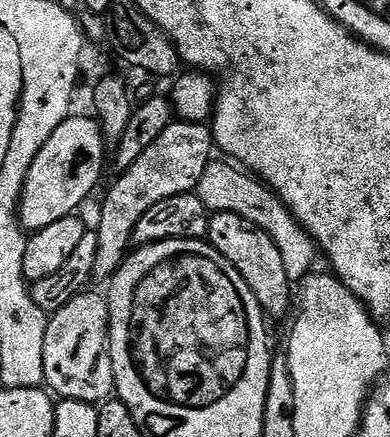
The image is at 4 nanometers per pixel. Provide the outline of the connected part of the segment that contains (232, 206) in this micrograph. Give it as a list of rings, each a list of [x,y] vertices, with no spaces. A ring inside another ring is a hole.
[[[225,158],[210,160],[207,170],[203,170],[203,178],[199,178],[195,195],[201,199],[203,206],[207,206],[210,214],[239,214],[239,218],[247,218],[247,222],[259,226],[259,230],[267,233],[271,242],[279,246],[279,254],[283,254],[283,266],[290,282],[300,282],[314,271],[316,264],[313,263],[319,257],[319,249],[309,231],[294,218],[288,206],[272,192],[268,184],[247,174],[244,167]]]

